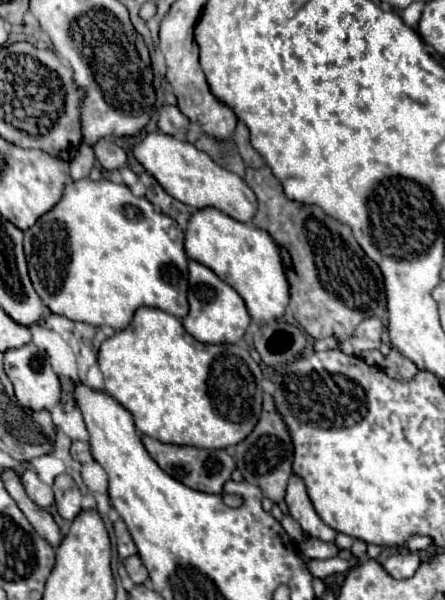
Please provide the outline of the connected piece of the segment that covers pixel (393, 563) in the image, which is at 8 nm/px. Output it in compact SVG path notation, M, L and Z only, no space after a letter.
M400 551L400 553L394 553L386 559L384 563L384 569L396 577L396 579L406 579L410 575L414 575L414 571L418 569L420 565L420 557L418 553L412 553L412 551Z

